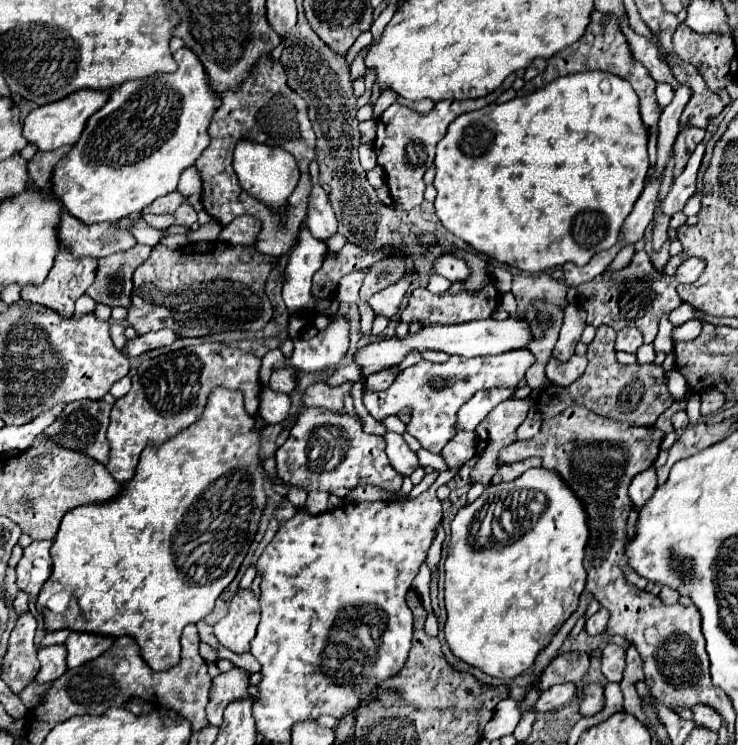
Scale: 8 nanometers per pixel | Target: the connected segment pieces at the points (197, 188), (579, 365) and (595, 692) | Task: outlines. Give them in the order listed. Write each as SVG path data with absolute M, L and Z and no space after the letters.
M187 168L183 174L181 174L181 180L179 180L179 194L183 196L191 196L191 194L201 194L201 176L197 172L197 168Z
M573 356L565 364L561 364L561 362L551 358L549 364L547 364L547 378L553 384L571 384L583 374L585 366L587 366L587 358L585 356Z
M585 684L581 690L581 704L579 704L579 714L581 716L593 716L597 712L601 712L605 704L605 696L603 696L603 686L601 684Z

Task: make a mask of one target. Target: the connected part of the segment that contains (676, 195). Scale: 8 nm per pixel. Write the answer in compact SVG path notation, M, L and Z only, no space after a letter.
M701 142L701 144L695 148L695 152L693 152L693 156L689 158L689 162L687 162L683 174L675 178L675 184L673 184L671 192L667 194L665 202L661 204L661 208L663 208L665 214L673 216L675 212L681 212L683 206L685 206L685 202L695 194L695 190L697 190L697 172L699 172L699 168L701 168L703 156L705 156L705 142Z

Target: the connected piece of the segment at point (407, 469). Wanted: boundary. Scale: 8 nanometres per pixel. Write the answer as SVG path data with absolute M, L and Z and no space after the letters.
M387 432L385 442L387 442L387 456L391 460L391 466L403 476L413 474L419 466L419 460L417 460L417 454L413 454L409 450L403 436L395 434L395 432Z

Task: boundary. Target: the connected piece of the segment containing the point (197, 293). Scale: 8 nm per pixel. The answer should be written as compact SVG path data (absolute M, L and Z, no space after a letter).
M199 242L171 250L157 244L143 266L133 276L133 304L127 324L139 334L169 328L181 338L211 336L217 332L261 330L273 316L273 306L265 294L265 282L277 258L261 254L247 246L231 246L225 242Z

